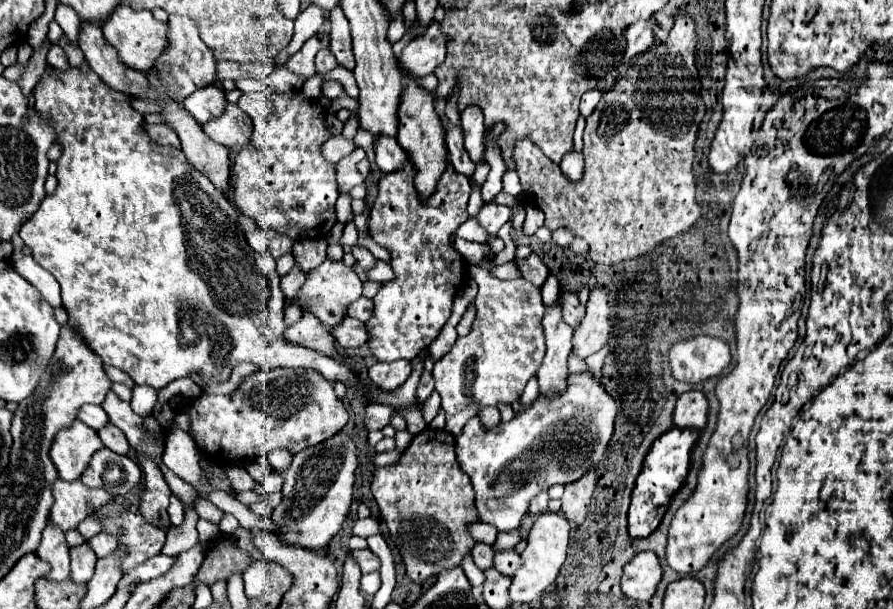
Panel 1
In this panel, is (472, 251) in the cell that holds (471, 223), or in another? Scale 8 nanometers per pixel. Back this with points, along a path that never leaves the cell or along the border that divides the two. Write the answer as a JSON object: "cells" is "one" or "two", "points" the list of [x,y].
{"cells":"two","points":[[455,233],[457,236],[471,242],[486,242]]}

